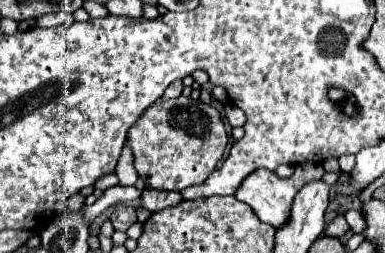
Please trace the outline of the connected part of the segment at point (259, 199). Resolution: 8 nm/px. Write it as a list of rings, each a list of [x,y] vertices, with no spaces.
[[[314,162],[296,166],[296,170],[294,170],[294,174],[292,174],[290,178],[280,178],[280,176],[276,176],[276,174],[274,174],[272,170],[268,170],[268,168],[258,168],[258,170],[254,170],[252,174],[248,174],[248,176],[244,178],[244,182],[238,186],[236,198],[242,200],[242,202],[246,202],[246,204],[256,212],[256,216],[258,216],[262,222],[272,224],[274,228],[280,228],[280,226],[288,220],[288,210],[292,208],[292,196],[296,196],[298,190],[300,190],[304,184],[308,184],[308,182],[312,182],[312,180],[320,180],[322,174],[324,174],[322,164],[314,164]]]

